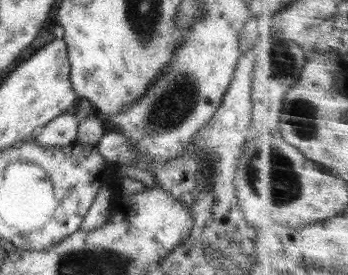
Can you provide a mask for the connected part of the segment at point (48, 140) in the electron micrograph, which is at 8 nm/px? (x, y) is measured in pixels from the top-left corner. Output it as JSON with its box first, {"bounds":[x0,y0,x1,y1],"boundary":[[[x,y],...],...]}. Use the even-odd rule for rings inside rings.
{"bounds":[34,113,78,147],"boundary":[[[64,113],[56,116],[44,127],[40,128],[39,134],[34,141],[42,146],[66,147],[77,139],[78,118],[75,113]]]}

